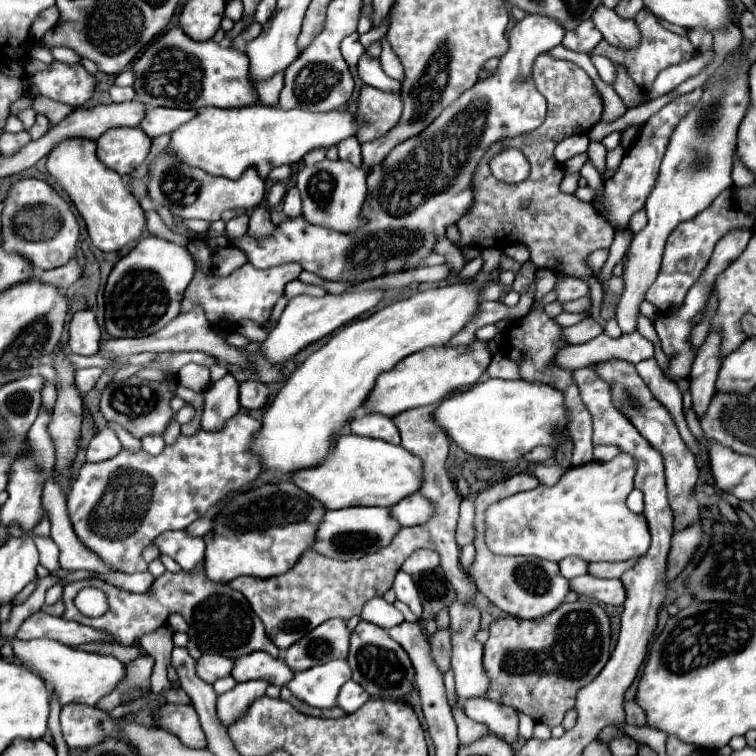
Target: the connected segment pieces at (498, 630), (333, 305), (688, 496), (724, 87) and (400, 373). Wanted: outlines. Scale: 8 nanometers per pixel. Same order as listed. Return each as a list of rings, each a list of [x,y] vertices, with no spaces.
[[[589,601],[561,605],[541,621],[497,619],[489,627],[483,667],[489,677],[487,697],[513,705],[535,721],[557,727],[563,715],[575,707],[575,695],[591,683],[609,661],[611,629],[607,613]]]
[[[363,291],[363,293],[341,293],[341,295],[323,295],[323,297],[309,297],[299,295],[291,299],[275,327],[275,331],[269,333],[269,337],[261,343],[261,353],[271,365],[283,365],[291,357],[295,357],[301,349],[307,345],[331,335],[335,329],[339,329],[345,323],[351,323],[359,319],[363,313],[373,309],[383,299],[383,291]]]
[[[605,361],[597,365],[599,375],[613,387],[613,395],[617,395],[617,407],[631,419],[631,423],[637,427],[639,433],[663,455],[665,461],[665,475],[667,475],[667,491],[669,491],[669,503],[675,517],[675,529],[683,529],[691,523],[699,521],[699,507],[693,497],[693,487],[699,477],[699,467],[695,463],[695,455],[689,451],[685,441],[681,439],[669,411],[653,397],[649,387],[643,383],[643,379],[637,375],[635,367],[627,361]]]
[[[755,51],[741,53],[739,59],[735,61],[737,73],[733,75],[733,79],[717,81],[711,89],[707,89],[701,101],[695,105],[695,109],[685,119],[681,119],[681,123],[673,131],[673,137],[669,141],[667,153],[661,163],[657,185],[645,205],[649,223],[639,233],[635,233],[625,255],[627,259],[623,263],[623,275],[621,275],[623,295],[615,313],[621,333],[637,331],[639,305],[645,299],[647,289],[657,279],[667,235],[679,223],[693,219],[699,211],[707,209],[721,191],[733,185],[731,169],[733,169],[733,153],[737,145],[737,127],[749,103],[747,69],[753,59],[755,59]]]
[[[475,339],[469,345],[439,345],[439,347],[427,347],[415,355],[409,355],[407,359],[399,361],[395,369],[379,375],[375,383],[375,391],[371,391],[369,401],[363,405],[367,413],[383,413],[387,417],[393,417],[401,411],[433,405],[455,393],[457,389],[471,387],[475,381],[483,377],[491,363],[491,349],[487,341]]]

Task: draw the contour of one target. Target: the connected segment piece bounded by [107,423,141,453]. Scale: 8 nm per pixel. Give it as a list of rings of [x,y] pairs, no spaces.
[[[107,423],[111,429],[115,429],[115,433],[119,435],[119,439],[121,439],[121,445],[127,449],[127,451],[133,451],[133,453],[137,453],[137,451],[141,451],[141,441],[139,439],[135,439],[129,431],[125,431],[121,425],[117,425],[117,423]]]

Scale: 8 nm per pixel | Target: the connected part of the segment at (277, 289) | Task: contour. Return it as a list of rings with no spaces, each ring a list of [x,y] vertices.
[[[245,263],[229,277],[215,279],[215,277],[205,277],[201,273],[201,269],[197,267],[195,279],[191,281],[191,285],[185,291],[183,311],[189,311],[191,307],[201,305],[205,309],[209,323],[213,323],[213,325],[227,323],[227,325],[235,327],[241,319],[251,319],[251,321],[257,321],[259,325],[263,325],[269,319],[271,309],[275,307],[277,299],[283,295],[285,285],[289,281],[293,281],[301,271],[303,269],[297,263],[287,263],[283,267],[271,267],[271,269],[255,269],[249,263]]]

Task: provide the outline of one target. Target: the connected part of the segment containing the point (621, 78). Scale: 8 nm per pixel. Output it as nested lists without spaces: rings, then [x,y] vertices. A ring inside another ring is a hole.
[[[615,65],[617,69],[617,79],[615,79],[615,91],[617,95],[623,99],[623,103],[631,109],[631,107],[637,107],[643,103],[643,91],[629,79],[629,73],[625,67],[621,65]]]

